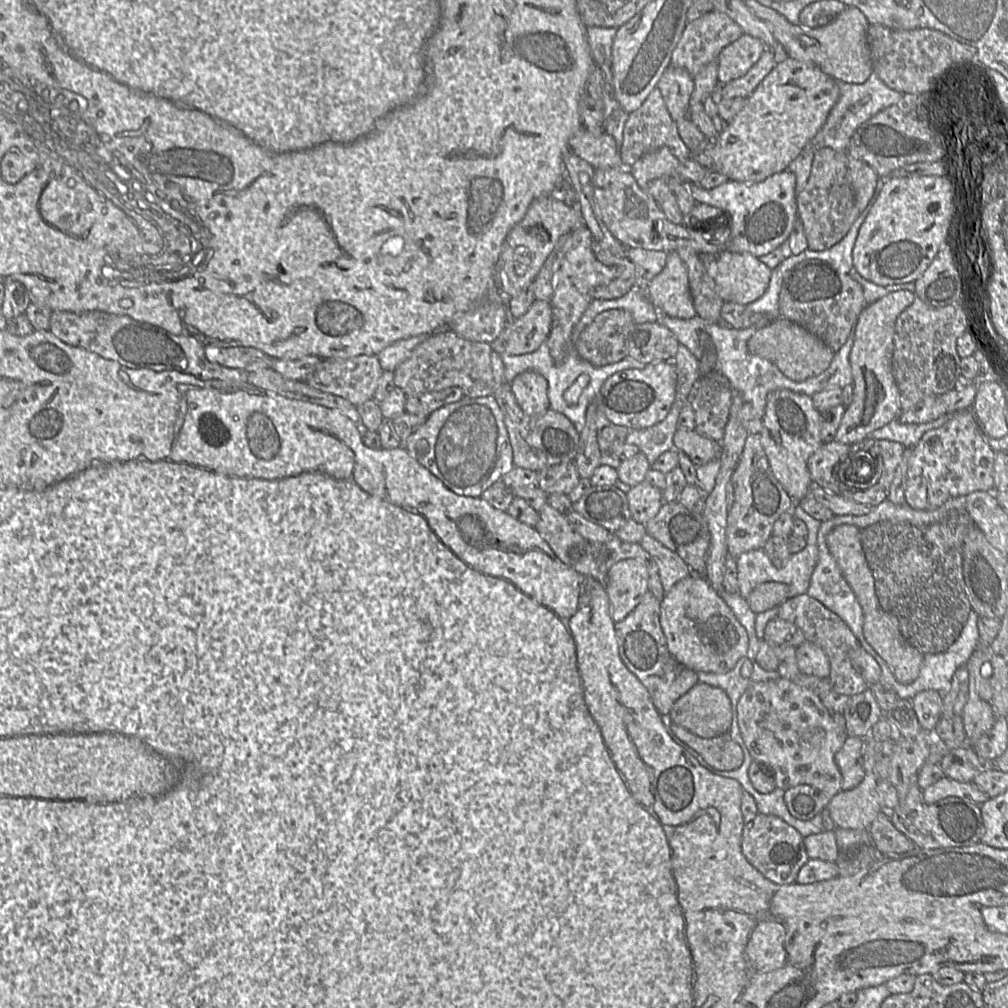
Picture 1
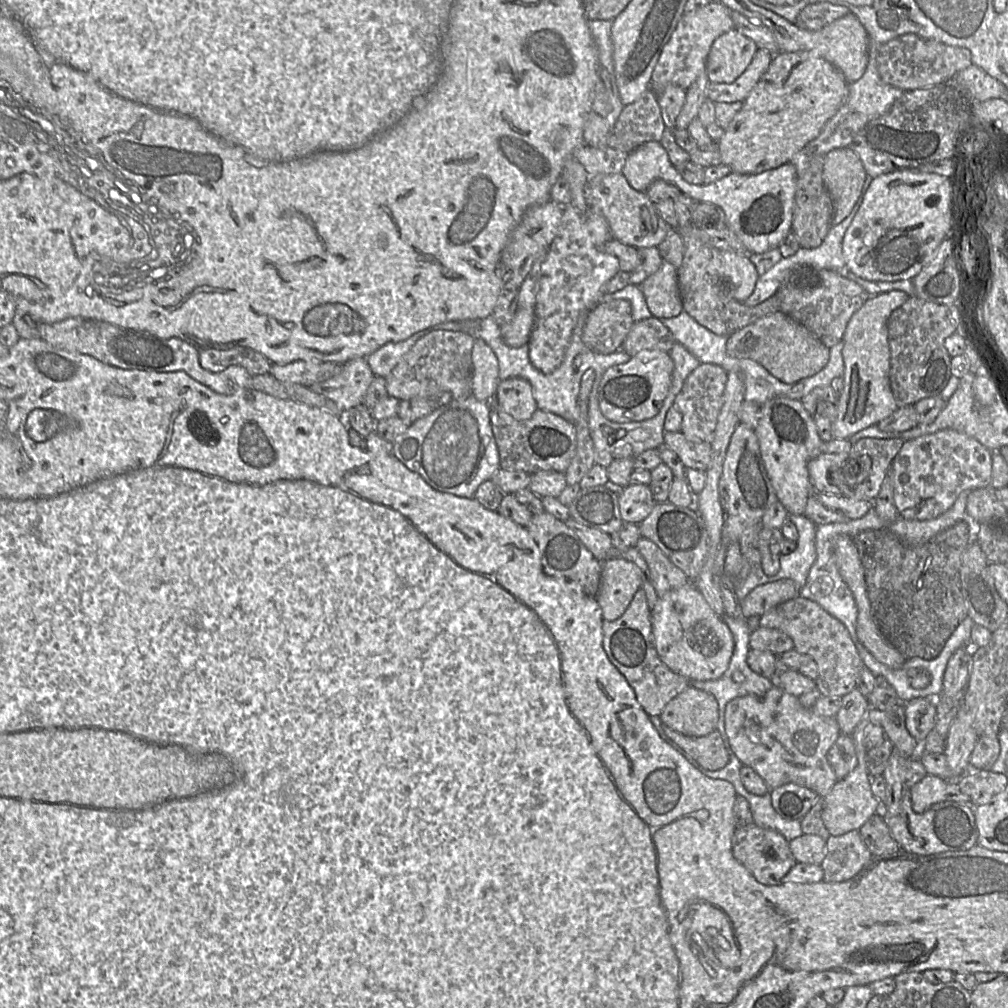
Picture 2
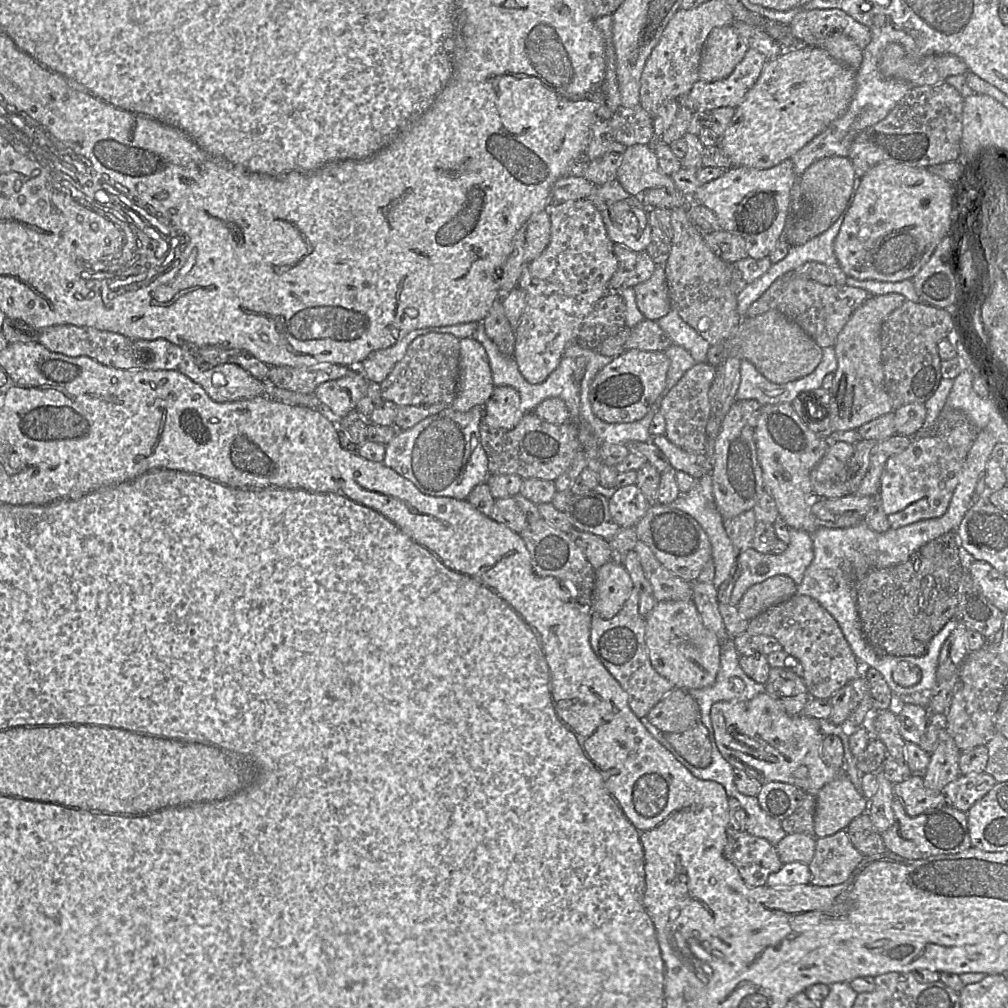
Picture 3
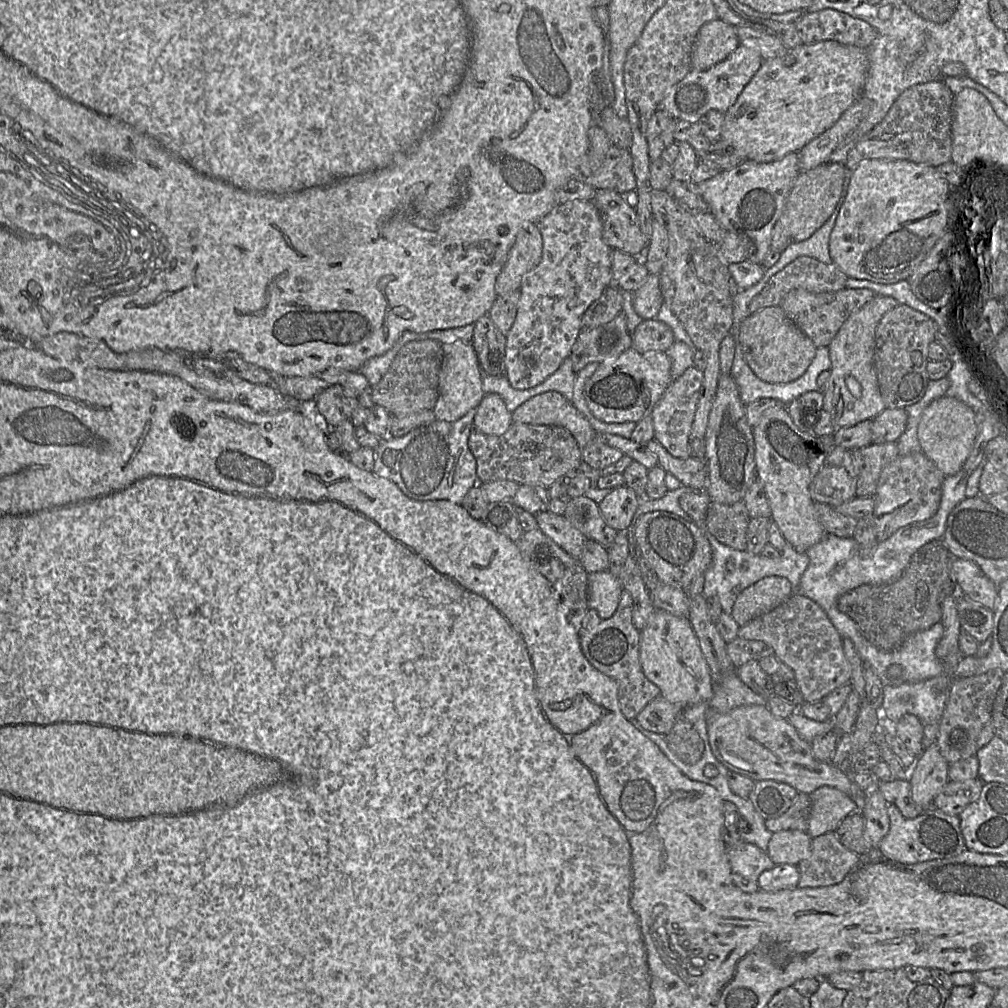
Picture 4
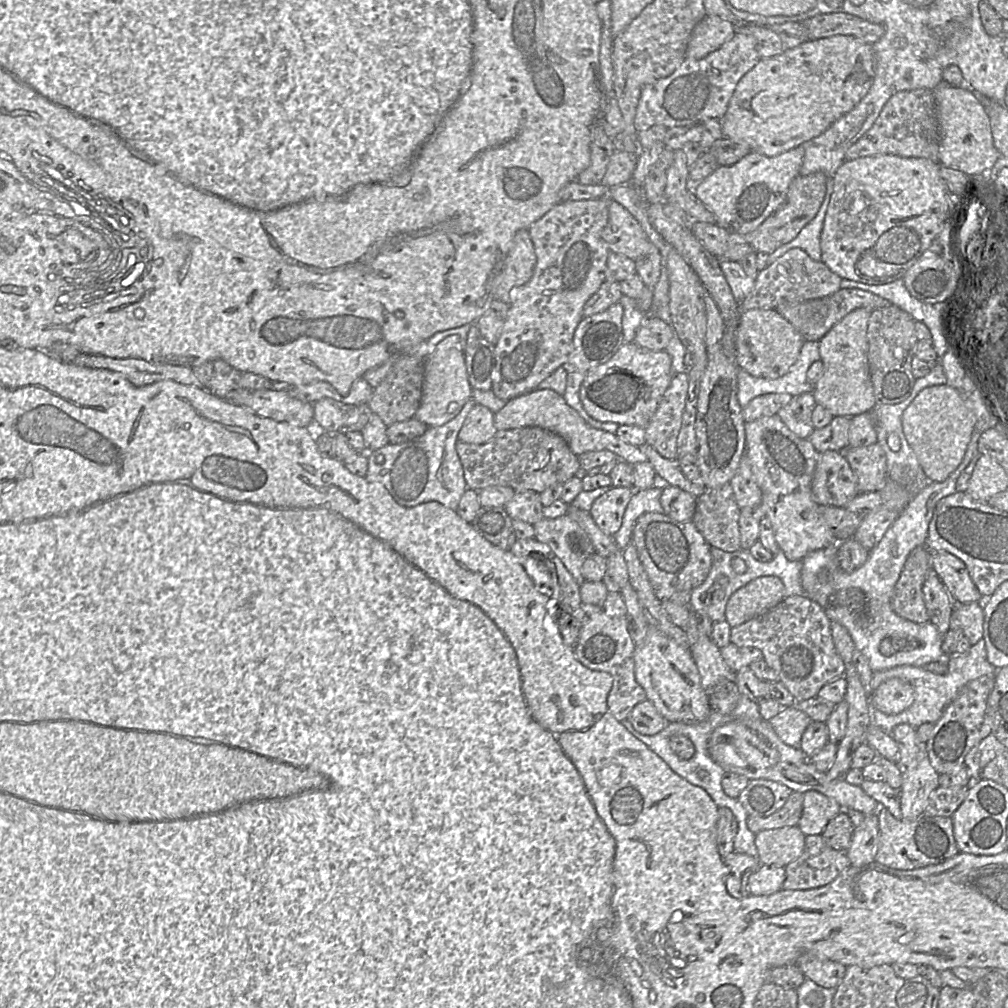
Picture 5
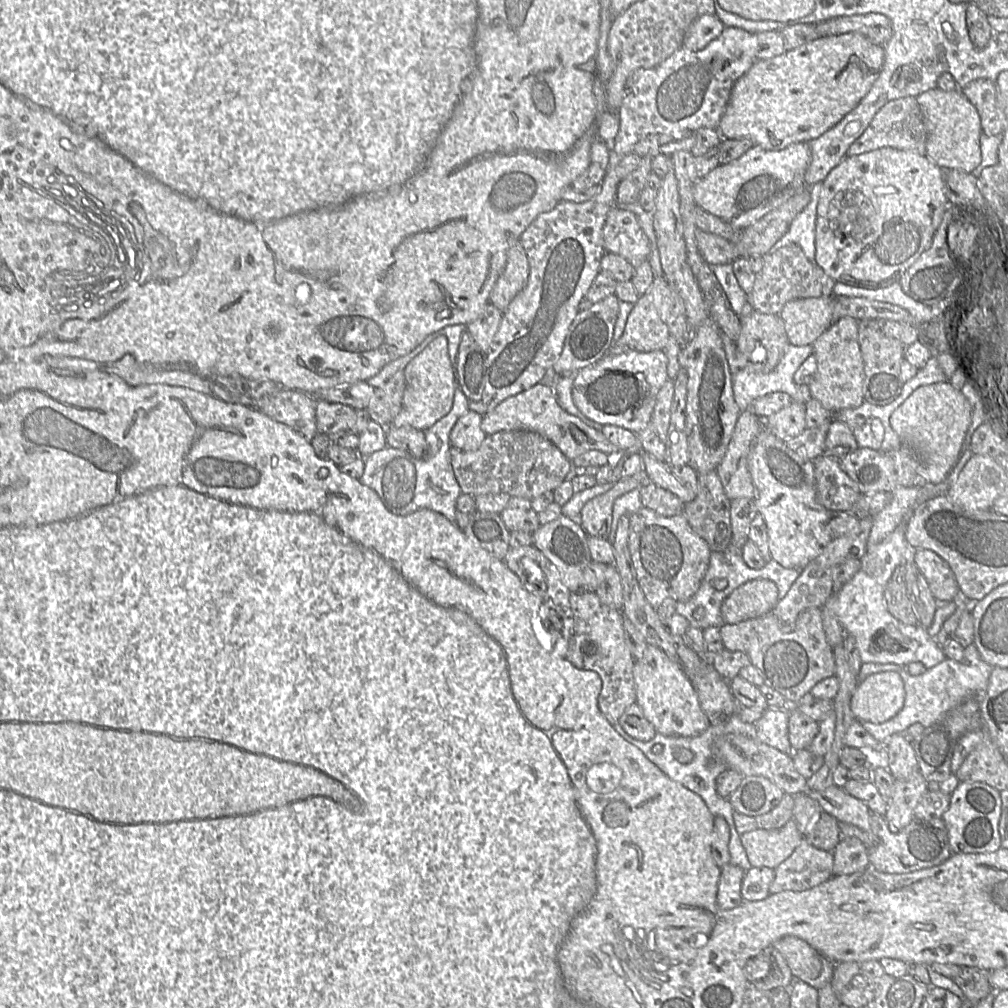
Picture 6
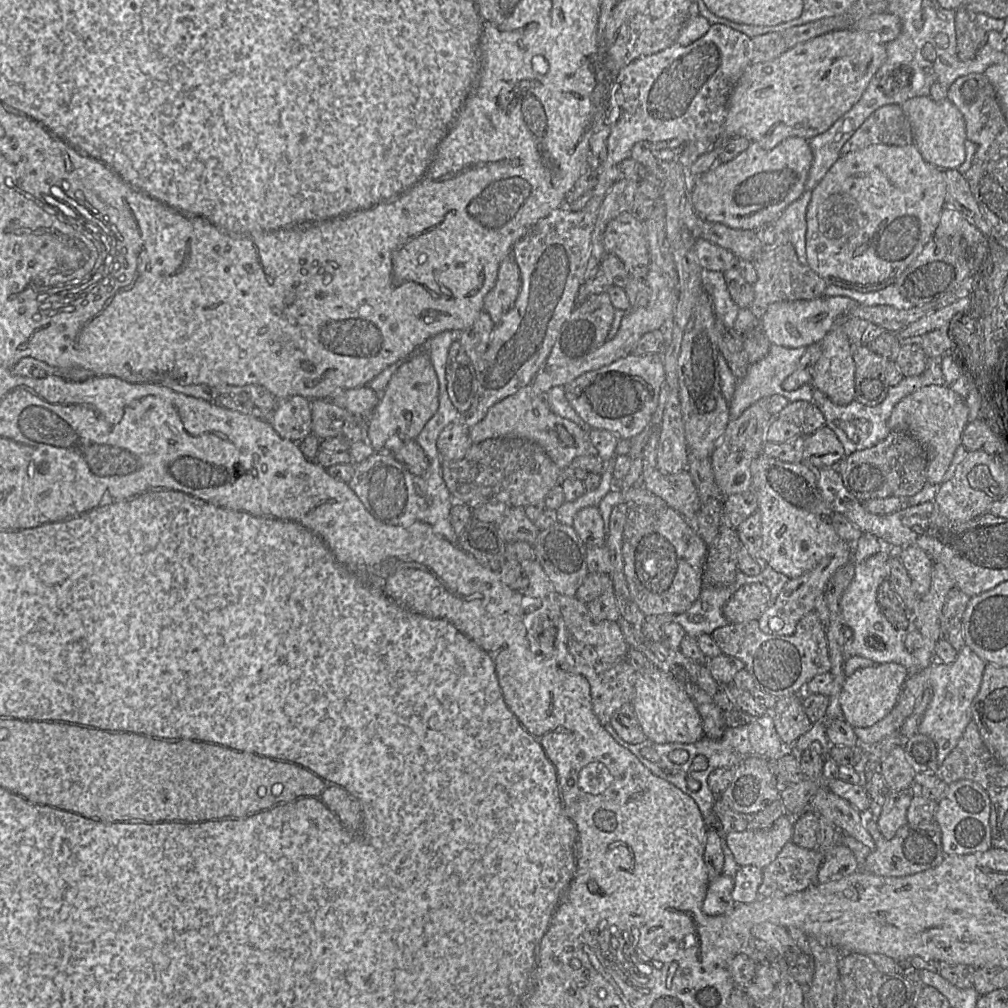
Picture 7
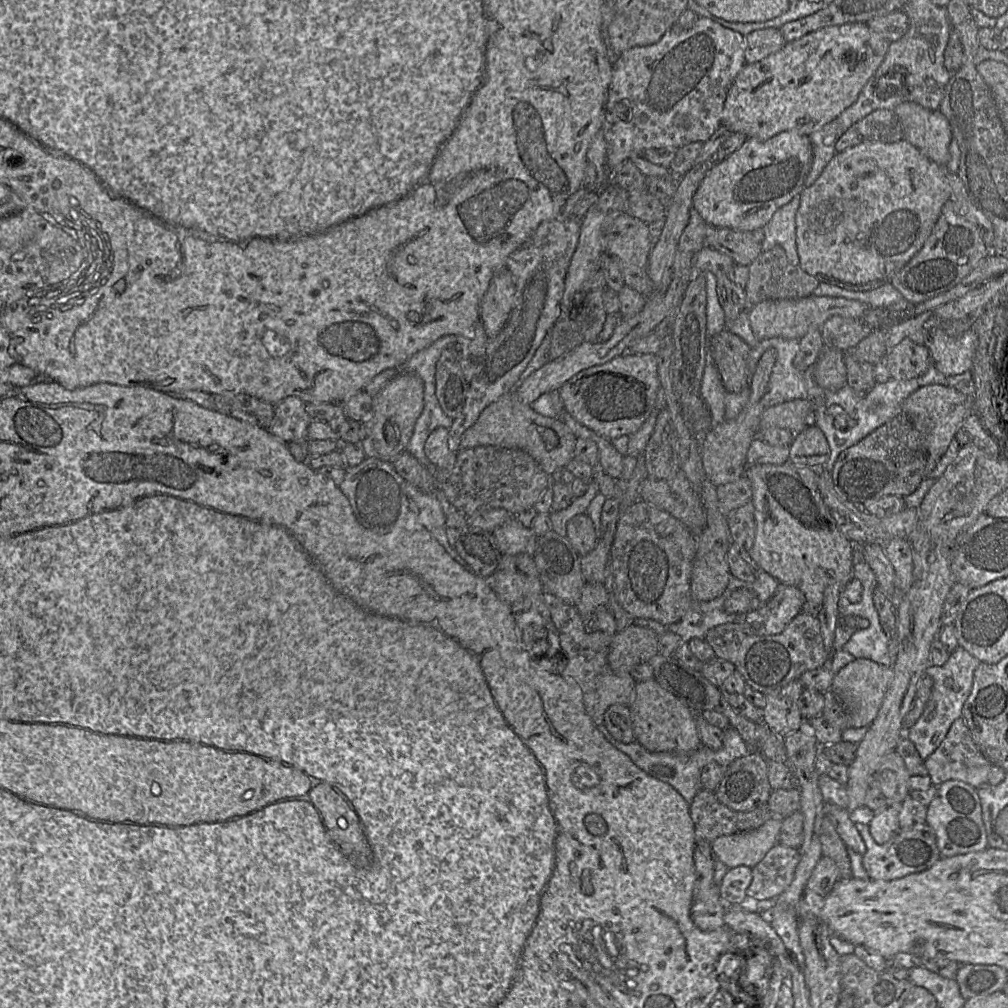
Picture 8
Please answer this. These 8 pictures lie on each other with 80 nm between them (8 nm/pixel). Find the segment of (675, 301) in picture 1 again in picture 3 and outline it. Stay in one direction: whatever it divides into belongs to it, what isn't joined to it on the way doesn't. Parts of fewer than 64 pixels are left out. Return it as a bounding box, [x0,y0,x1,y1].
[633,266,671,321]

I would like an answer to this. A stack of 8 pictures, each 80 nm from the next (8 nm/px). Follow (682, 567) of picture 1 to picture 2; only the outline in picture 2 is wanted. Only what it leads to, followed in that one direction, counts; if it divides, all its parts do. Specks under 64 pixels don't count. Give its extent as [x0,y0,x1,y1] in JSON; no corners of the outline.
[636,537,689,598]

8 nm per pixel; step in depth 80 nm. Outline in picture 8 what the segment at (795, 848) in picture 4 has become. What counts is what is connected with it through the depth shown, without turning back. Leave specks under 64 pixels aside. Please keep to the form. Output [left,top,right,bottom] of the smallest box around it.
[711,817,782,868]

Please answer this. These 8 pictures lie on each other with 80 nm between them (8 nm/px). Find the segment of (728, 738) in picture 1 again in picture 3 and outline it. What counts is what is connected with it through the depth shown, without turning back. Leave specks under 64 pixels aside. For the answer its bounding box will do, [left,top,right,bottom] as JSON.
[664,724,712,768]

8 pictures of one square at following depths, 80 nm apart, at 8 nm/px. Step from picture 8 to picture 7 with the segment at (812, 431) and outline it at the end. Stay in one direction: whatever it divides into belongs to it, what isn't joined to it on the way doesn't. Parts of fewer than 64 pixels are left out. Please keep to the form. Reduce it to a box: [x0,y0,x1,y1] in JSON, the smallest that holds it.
[803,426,846,469]

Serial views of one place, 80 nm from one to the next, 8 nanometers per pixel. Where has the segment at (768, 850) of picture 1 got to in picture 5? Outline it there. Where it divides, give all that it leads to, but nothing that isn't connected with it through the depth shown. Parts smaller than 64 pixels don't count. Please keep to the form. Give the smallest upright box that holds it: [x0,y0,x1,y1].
[724,852,763,899]

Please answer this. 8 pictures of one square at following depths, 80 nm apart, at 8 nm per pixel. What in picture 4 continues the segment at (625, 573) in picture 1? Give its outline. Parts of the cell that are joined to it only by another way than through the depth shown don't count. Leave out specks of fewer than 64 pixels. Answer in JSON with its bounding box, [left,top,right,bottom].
[588,570,623,619]

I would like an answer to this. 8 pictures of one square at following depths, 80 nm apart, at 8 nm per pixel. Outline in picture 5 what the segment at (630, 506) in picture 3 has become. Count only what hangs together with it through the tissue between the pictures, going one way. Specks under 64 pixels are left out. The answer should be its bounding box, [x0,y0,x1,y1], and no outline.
[589,487,637,536]

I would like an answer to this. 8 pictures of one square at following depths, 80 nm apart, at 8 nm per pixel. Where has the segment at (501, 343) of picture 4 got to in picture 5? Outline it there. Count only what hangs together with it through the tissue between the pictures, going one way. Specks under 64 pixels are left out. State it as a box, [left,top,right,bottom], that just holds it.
[463,323,495,391]

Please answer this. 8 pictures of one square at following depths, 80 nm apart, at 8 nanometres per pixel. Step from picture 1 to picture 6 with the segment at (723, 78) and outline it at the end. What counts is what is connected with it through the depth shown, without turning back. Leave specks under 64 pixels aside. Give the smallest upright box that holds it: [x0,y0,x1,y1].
[683,15,725,51]

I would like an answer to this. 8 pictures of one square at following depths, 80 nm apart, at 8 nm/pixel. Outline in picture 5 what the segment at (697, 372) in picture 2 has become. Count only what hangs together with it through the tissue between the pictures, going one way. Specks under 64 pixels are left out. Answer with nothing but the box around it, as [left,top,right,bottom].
[645,371,688,460]

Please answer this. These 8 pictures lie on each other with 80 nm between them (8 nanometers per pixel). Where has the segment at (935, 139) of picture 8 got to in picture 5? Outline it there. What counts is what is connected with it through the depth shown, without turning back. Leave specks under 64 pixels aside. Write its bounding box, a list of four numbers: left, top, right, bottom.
[933,86,999,177]

